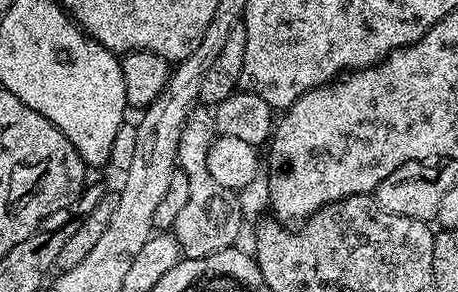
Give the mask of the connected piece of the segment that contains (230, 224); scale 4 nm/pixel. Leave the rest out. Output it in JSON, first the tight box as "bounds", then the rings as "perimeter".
{"bounds":[172,107,242,257],"perimeter":[[[195,107],[180,131],[178,148],[178,168],[184,171],[184,175],[188,175],[191,195],[188,195],[188,203],[180,211],[172,230],[186,257],[207,257],[221,249],[229,249],[242,233],[239,194],[228,187],[220,187],[220,183],[216,183],[216,179],[212,179],[212,174],[208,171],[208,151],[215,136],[213,112],[206,107]]]}

